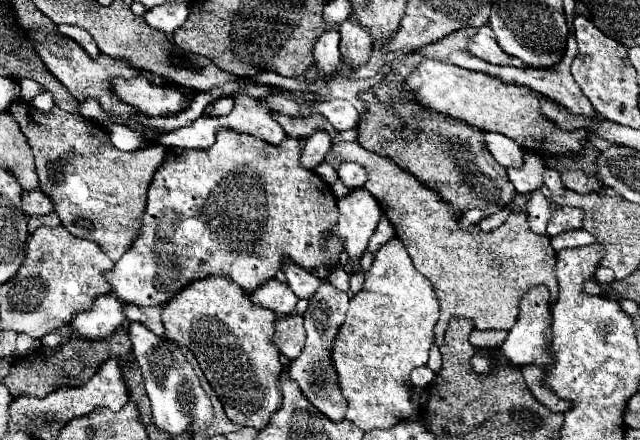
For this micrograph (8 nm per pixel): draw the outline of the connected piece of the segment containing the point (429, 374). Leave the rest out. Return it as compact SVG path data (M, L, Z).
M428 366L414 368L414 370L412 370L412 376L410 376L410 380L412 380L412 384L414 384L416 388L426 388L426 386L432 382L432 378L434 378L434 372L432 372Z

